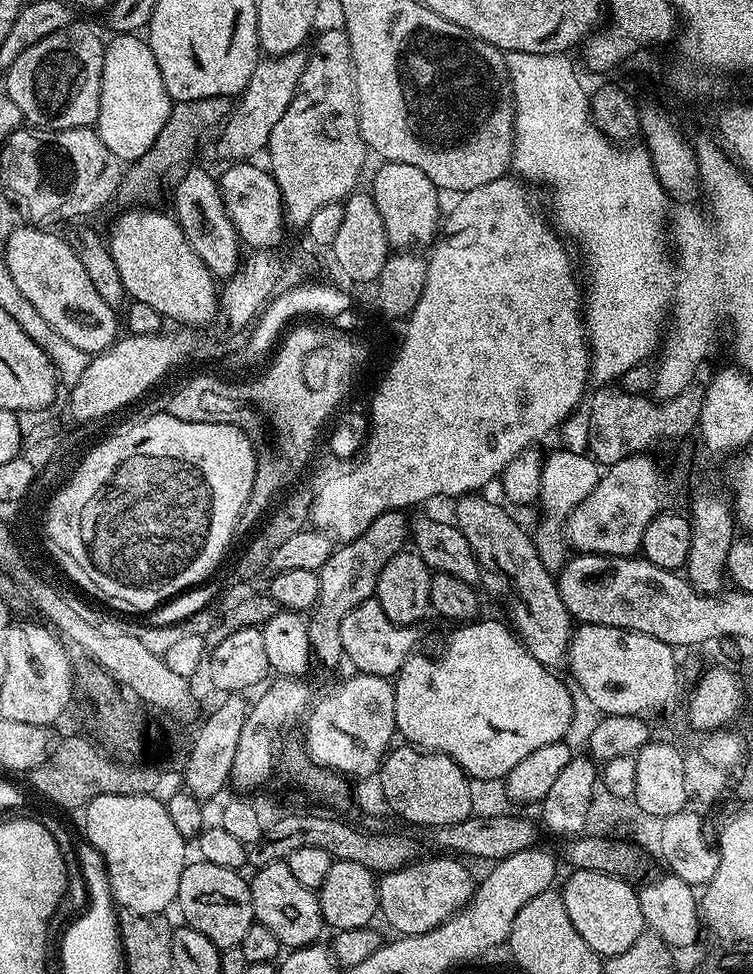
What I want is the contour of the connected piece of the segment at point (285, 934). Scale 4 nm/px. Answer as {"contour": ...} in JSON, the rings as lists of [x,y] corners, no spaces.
{"contour":[[[286,862],[266,864],[255,871],[256,877],[250,880],[255,923],[266,926],[266,930],[270,930],[270,934],[274,934],[274,938],[278,938],[288,950],[317,943],[321,939],[320,931],[326,928],[319,895],[313,889],[301,886],[294,879],[294,874],[290,874],[290,866]]]}

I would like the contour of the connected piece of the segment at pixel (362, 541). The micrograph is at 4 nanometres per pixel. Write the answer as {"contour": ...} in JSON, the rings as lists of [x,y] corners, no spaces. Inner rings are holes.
{"contour":[[[397,510],[374,518],[374,522],[370,522],[370,526],[358,534],[358,538],[341,543],[333,551],[332,557],[319,568],[318,598],[306,619],[315,659],[320,659],[326,667],[336,668],[340,660],[342,664],[342,618],[346,618],[354,606],[362,606],[362,602],[375,597],[378,574],[382,574],[386,562],[390,562],[394,554],[405,551],[410,540],[410,520],[404,516],[407,515]]]}

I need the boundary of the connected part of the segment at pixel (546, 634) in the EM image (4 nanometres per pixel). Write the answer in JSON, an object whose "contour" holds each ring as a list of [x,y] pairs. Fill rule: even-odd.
{"contour":[[[484,494],[459,497],[455,504],[454,523],[466,542],[470,542],[470,550],[474,550],[481,569],[501,576],[508,583],[507,619],[520,643],[542,666],[563,669],[567,663],[574,621],[562,602],[562,594],[558,594],[553,573],[548,572],[546,566],[542,566],[542,558],[538,558],[535,539],[524,533],[523,526],[507,512],[507,507],[504,509],[491,504]]]}

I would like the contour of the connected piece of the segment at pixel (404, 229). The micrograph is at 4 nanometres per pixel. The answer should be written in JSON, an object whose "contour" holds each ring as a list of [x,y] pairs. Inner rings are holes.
{"contour":[[[384,162],[379,166],[381,168],[377,170],[376,177],[372,180],[370,191],[378,206],[378,214],[382,214],[389,245],[416,246],[412,244],[428,243],[431,245],[442,228],[441,193],[434,186],[434,182],[430,182],[430,178],[426,178],[426,174],[422,174],[422,170],[417,170],[414,166],[391,162]]]}

